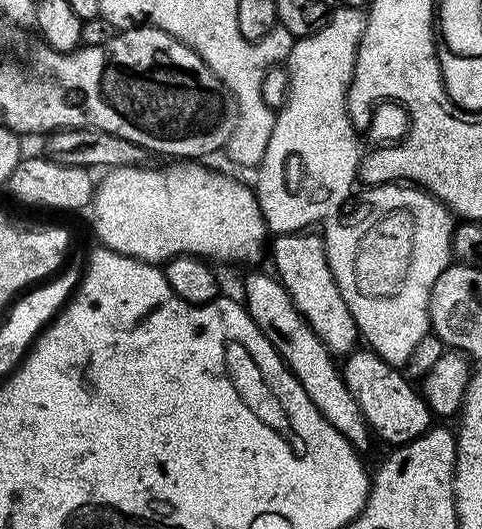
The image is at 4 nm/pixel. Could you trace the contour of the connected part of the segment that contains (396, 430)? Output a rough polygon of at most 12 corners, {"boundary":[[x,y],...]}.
{"boundary":[[359,348],[342,372],[368,427],[392,447],[431,429],[402,369]]}

